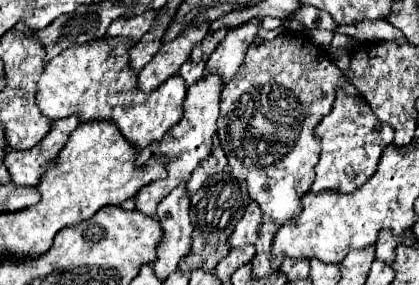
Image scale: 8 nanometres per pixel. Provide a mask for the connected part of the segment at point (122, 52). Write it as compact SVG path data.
M100 39L92 41L92 45L64 49L64 53L46 65L38 79L38 109L52 121L70 115L80 117L80 113L82 121L112 121L136 151L160 143L182 117L186 85L178 75L174 75L152 91L152 95L138 95L136 89L124 91L124 85L136 85L136 73L128 67L128 47L132 45L134 41L128 39Z

